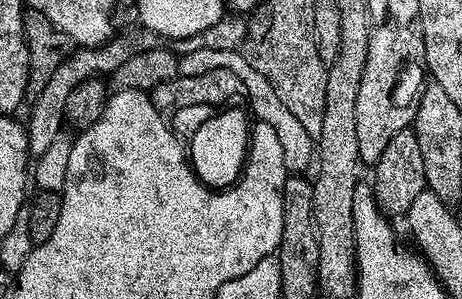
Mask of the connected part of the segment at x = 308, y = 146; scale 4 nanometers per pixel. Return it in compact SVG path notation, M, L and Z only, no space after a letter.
M202 47L201 50L183 54L179 58L179 62L179 76L181 77L201 77L214 72L215 69L225 69L238 75L243 96L245 98L248 96L248 101L252 104L251 116L257 121L274 127L274 135L278 135L278 143L282 143L282 159L286 163L289 174L303 174L304 168L308 164L310 164L309 166L313 164L314 138L306 135L306 127L302 127L302 123L298 123L297 117L282 104L282 99L278 99L278 91L274 91L274 87L270 87L268 80L258 71L254 71L254 67L250 67L250 63L244 58L243 52L239 48L216 50L214 47Z

